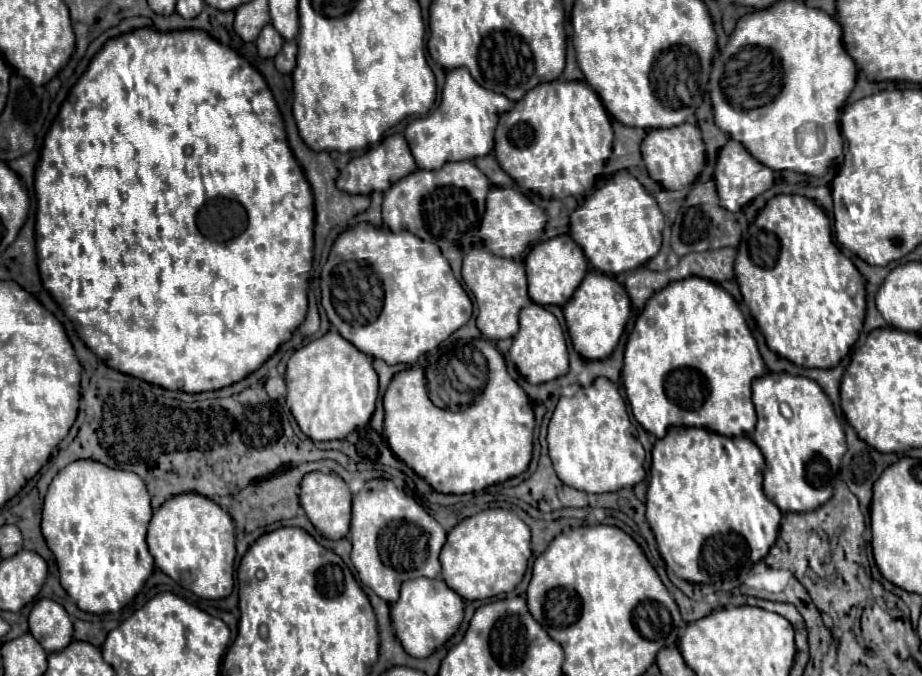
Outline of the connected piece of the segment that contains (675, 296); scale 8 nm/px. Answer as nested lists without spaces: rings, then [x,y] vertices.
[[[696,275],[672,281],[648,299],[624,349],[622,381],[632,413],[658,439],[670,425],[748,435],[756,425],[750,385],[760,375],[764,361],[740,307],[718,283]]]

